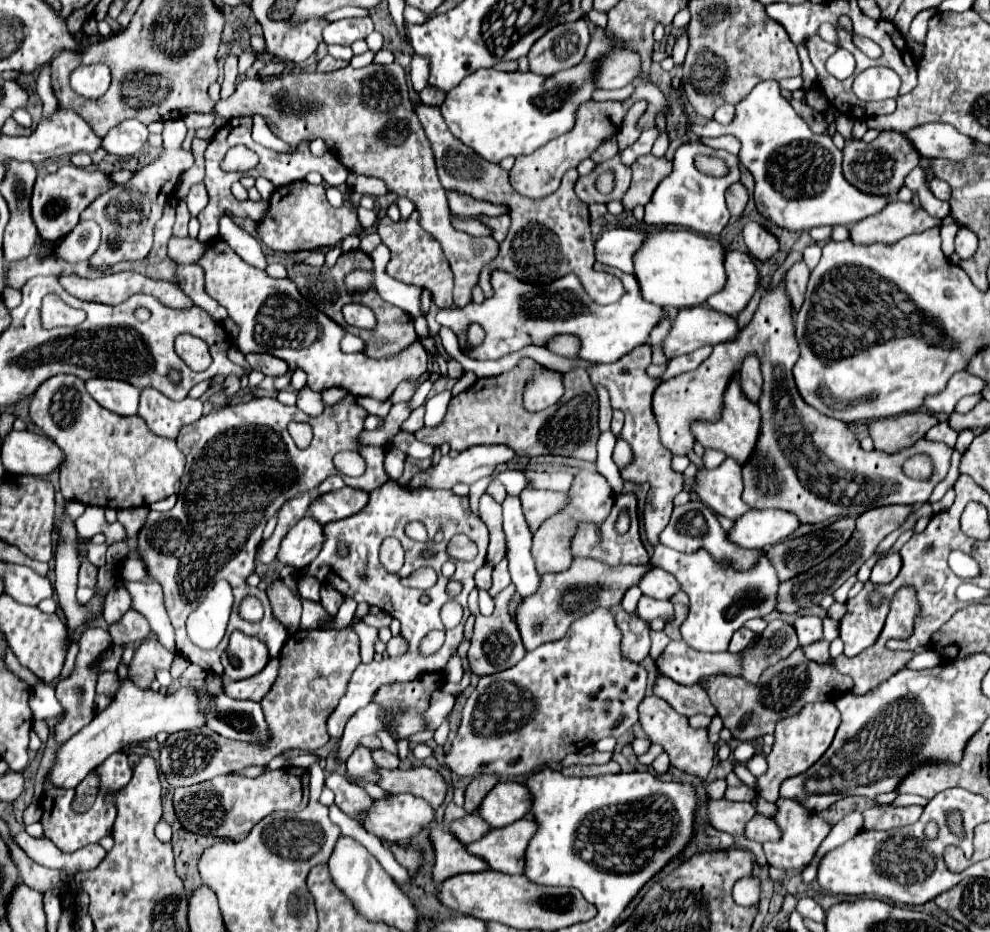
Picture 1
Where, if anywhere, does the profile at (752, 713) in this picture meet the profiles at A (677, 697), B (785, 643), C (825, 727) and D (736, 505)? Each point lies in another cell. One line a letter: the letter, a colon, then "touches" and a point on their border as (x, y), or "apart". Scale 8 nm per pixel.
A: touches (710, 699)
B: touches (760, 675)
C: touches (800, 710)
D: apart

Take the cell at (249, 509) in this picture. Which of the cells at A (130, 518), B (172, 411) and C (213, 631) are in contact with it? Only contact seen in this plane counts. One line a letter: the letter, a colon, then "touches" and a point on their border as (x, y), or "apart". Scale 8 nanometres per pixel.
A: touches (141, 526)
B: touches (187, 425)
C: touches (229, 614)

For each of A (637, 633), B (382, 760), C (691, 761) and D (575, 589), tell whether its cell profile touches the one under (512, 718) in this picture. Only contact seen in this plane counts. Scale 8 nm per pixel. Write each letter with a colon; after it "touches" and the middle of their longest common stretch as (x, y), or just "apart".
A: touches (620, 641)
B: apart
C: touches (638, 707)
D: touches (569, 626)

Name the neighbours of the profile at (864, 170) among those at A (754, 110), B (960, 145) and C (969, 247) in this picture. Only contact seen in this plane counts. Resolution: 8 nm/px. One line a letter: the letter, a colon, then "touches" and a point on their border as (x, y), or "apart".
A: touches (853, 184)
B: touches (912, 145)
C: apart

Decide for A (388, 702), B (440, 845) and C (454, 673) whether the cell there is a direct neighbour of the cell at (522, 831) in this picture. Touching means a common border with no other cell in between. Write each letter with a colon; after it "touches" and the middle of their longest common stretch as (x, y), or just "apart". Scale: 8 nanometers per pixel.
A: apart
B: touches (477, 856)
C: apart

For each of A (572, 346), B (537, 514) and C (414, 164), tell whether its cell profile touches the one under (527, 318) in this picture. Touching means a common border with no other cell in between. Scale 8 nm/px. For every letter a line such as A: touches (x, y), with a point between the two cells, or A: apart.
A: touches (568, 333)
B: apart
C: touches (463, 306)

